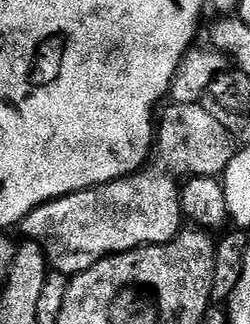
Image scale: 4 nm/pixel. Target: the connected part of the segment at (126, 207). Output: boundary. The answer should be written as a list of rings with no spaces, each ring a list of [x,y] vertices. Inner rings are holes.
[[[169,103],[167,107],[163,109],[164,117],[162,112],[158,120],[158,139],[151,163],[112,184],[46,202],[20,221],[18,228],[24,231],[23,239],[33,240],[43,250],[51,271],[71,278],[90,270],[90,266],[105,256],[170,242],[182,231],[181,185],[176,184],[176,179],[179,176],[223,177],[234,151],[234,141],[227,130],[203,103]]]

